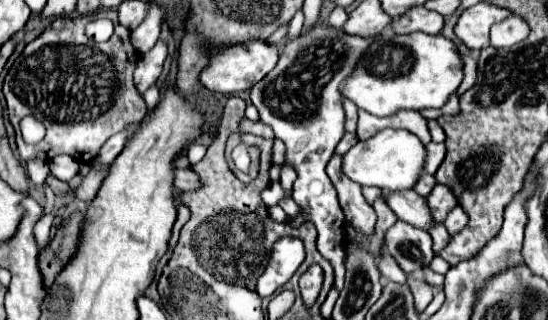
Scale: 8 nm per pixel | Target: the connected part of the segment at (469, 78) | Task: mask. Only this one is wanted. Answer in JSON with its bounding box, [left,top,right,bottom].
[456,57,476,95]

